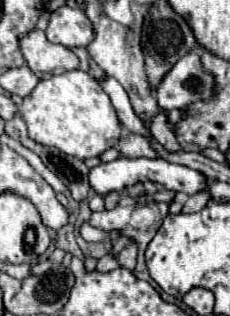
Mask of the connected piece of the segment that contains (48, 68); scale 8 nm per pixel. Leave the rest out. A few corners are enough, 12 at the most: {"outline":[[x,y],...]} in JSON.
{"outline":[[38,28],[20,38],[28,68],[50,78],[78,68],[78,58]]}

